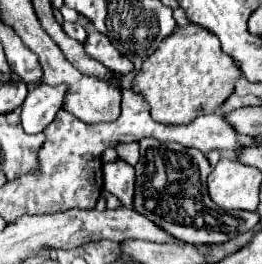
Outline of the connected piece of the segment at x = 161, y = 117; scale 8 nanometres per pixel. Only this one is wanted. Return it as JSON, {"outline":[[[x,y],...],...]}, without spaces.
{"outline":[[[187,25],[177,27],[177,31],[161,41],[145,59],[131,89],[149,103],[153,121],[163,125],[187,125],[199,115],[215,113],[233,93],[239,75],[237,63],[221,51],[217,37],[205,33],[205,29],[197,29],[197,25]]]}

